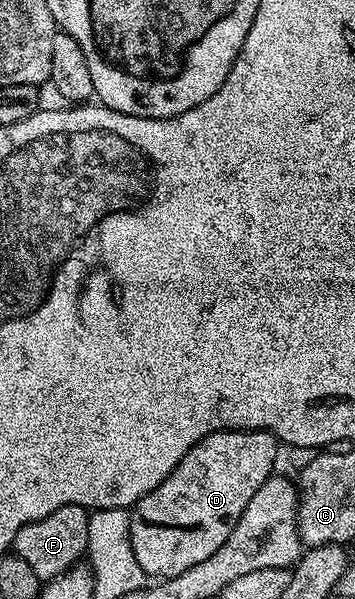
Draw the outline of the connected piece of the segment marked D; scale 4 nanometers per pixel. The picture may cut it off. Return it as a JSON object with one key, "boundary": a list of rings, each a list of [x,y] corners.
{"boundary":[[[221,429],[190,447],[168,478],[131,506],[130,543],[134,547],[134,557],[138,559],[138,567],[142,567],[149,578],[171,579],[182,575],[182,571],[190,571],[190,567],[202,563],[202,559],[210,559],[210,555],[230,539],[230,531],[234,531],[238,519],[242,519],[242,511],[246,511],[246,503],[250,503],[258,487],[273,476],[276,445],[277,438],[267,431]]]}

